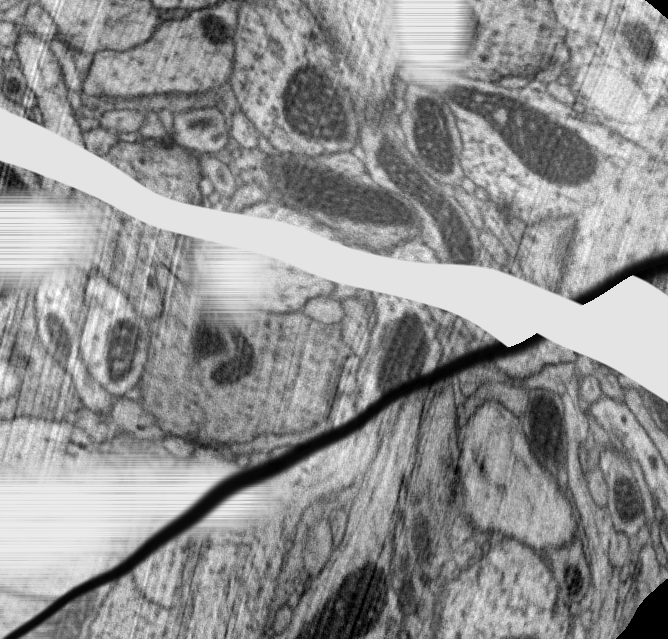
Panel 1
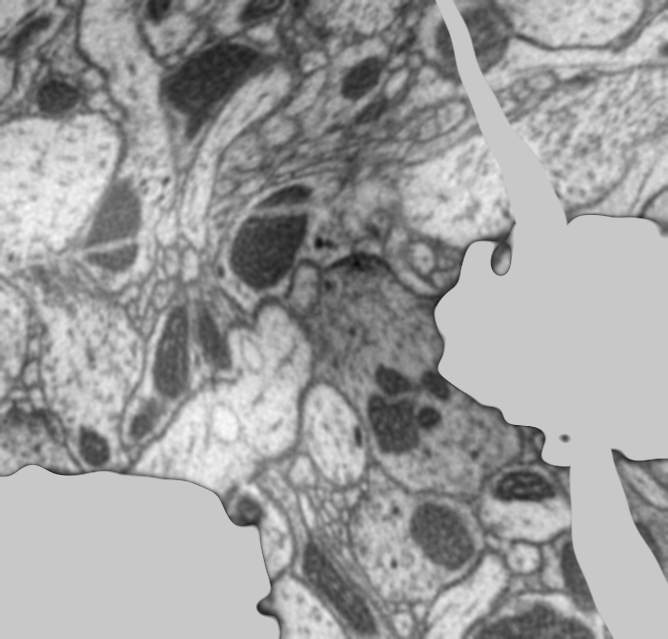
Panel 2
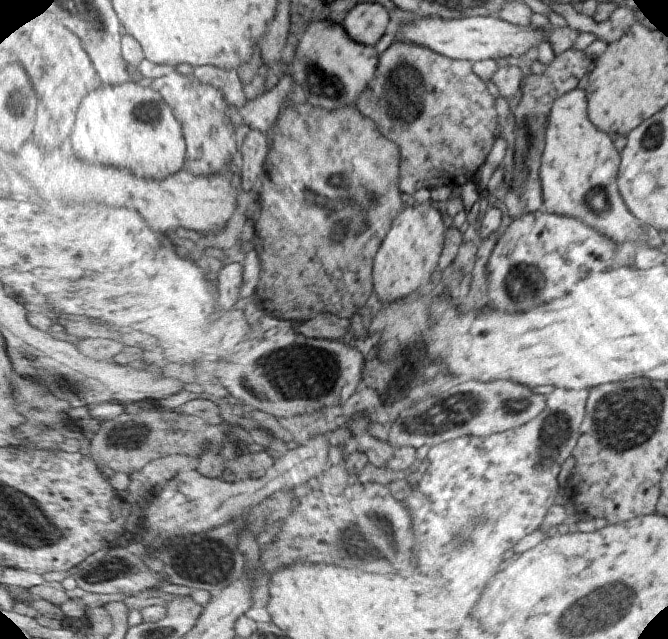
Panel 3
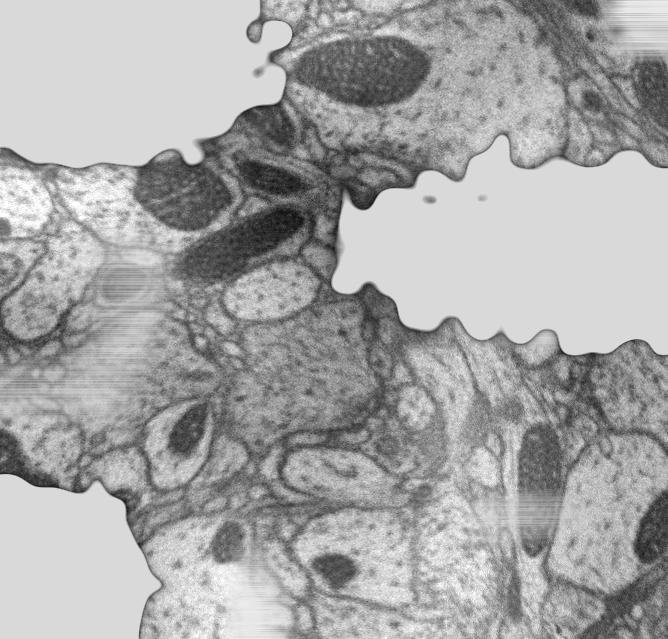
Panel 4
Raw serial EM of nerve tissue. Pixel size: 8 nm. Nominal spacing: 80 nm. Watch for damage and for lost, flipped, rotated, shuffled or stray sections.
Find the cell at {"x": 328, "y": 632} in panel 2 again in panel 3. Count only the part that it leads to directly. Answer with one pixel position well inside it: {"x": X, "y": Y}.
{"x": 578, "y": 176}

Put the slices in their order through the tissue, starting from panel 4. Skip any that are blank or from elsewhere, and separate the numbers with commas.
4, 1, 3, 2

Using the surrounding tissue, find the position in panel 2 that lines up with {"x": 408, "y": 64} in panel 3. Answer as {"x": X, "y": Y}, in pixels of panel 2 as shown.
{"x": 458, "y": 556}

